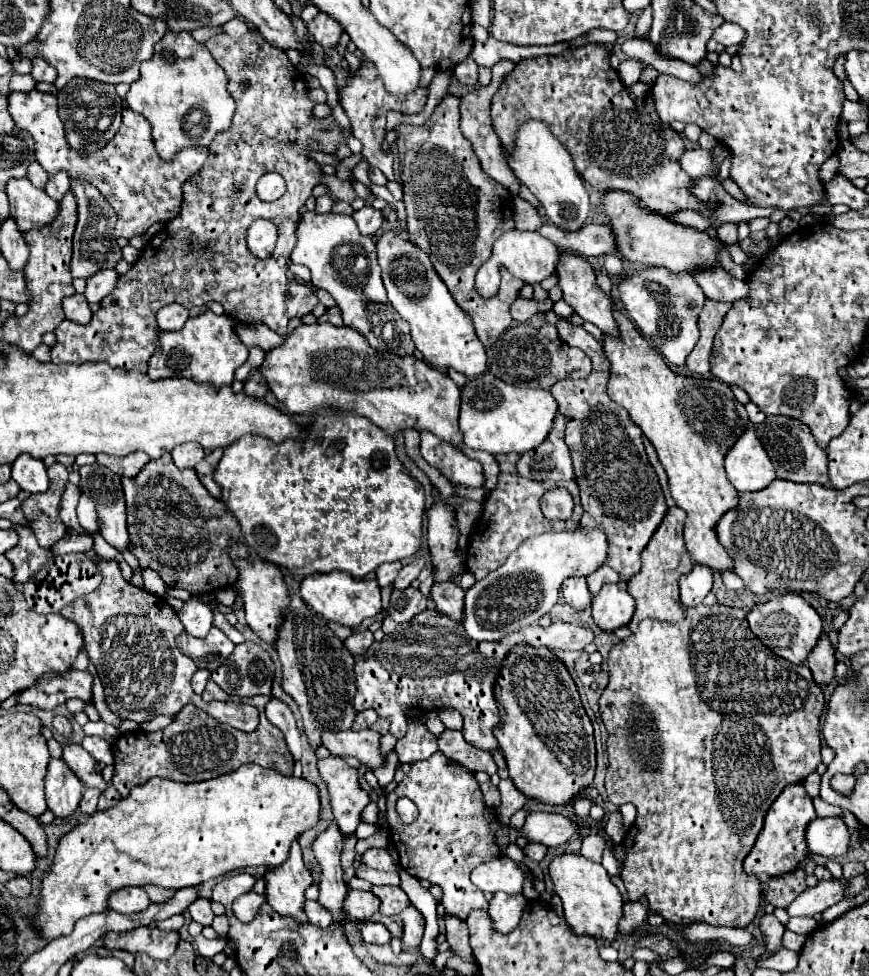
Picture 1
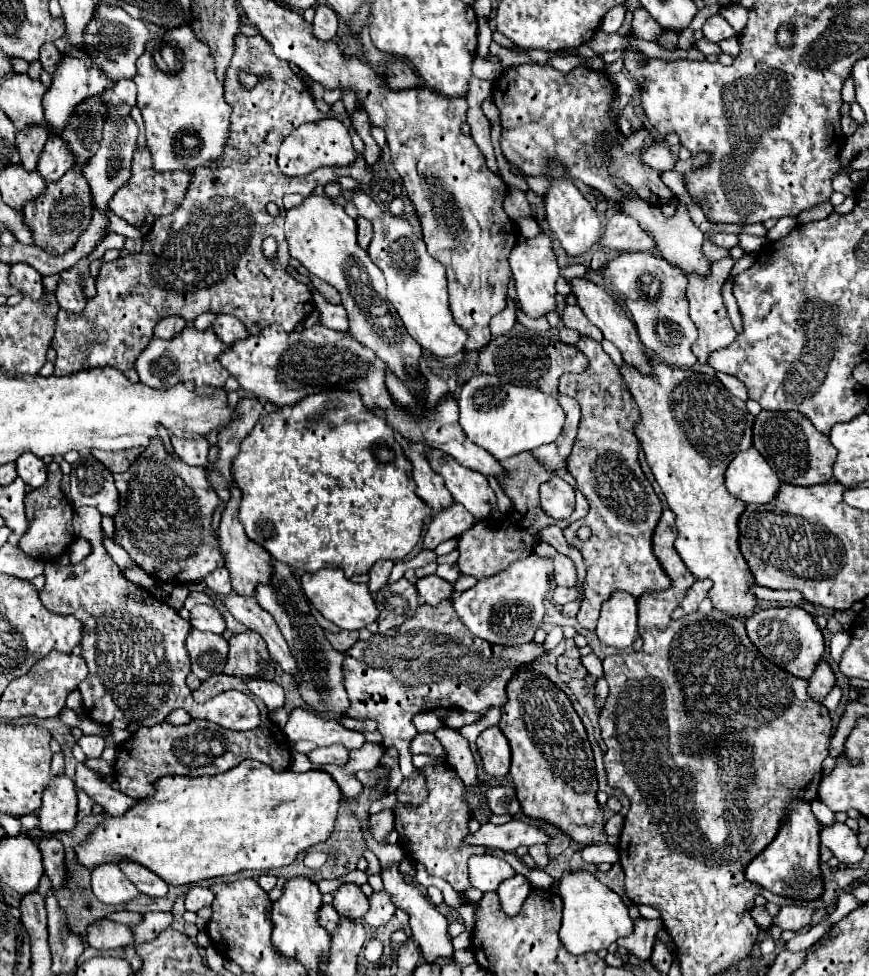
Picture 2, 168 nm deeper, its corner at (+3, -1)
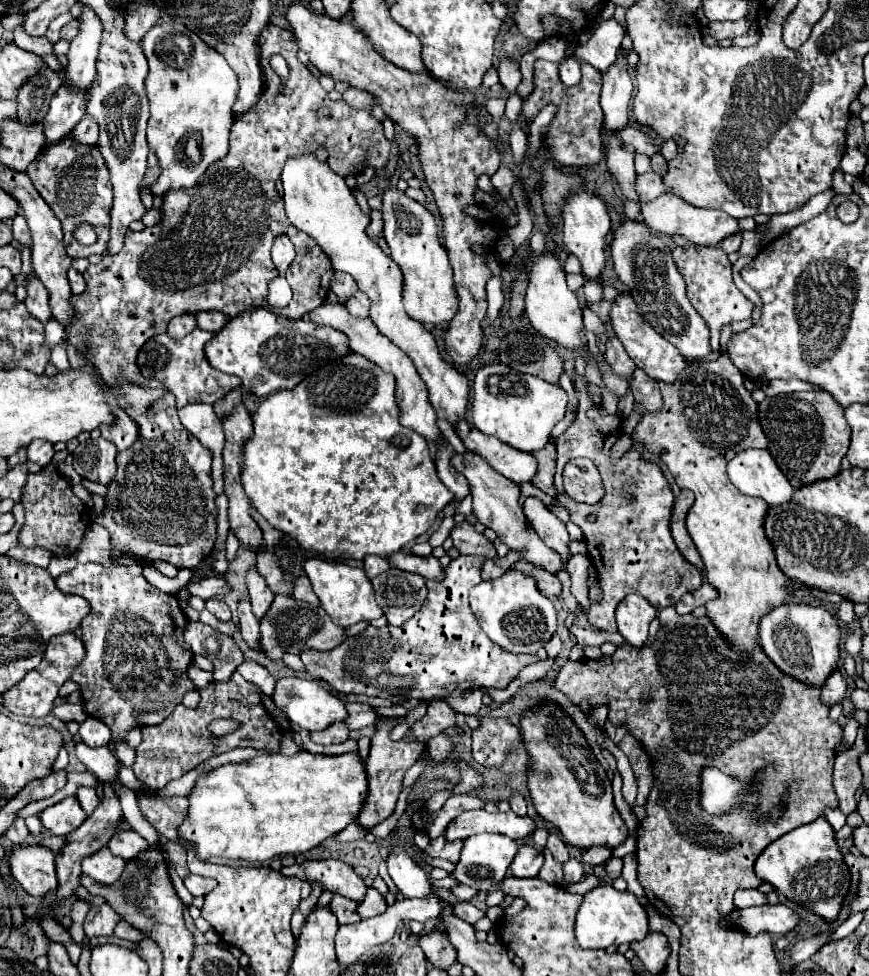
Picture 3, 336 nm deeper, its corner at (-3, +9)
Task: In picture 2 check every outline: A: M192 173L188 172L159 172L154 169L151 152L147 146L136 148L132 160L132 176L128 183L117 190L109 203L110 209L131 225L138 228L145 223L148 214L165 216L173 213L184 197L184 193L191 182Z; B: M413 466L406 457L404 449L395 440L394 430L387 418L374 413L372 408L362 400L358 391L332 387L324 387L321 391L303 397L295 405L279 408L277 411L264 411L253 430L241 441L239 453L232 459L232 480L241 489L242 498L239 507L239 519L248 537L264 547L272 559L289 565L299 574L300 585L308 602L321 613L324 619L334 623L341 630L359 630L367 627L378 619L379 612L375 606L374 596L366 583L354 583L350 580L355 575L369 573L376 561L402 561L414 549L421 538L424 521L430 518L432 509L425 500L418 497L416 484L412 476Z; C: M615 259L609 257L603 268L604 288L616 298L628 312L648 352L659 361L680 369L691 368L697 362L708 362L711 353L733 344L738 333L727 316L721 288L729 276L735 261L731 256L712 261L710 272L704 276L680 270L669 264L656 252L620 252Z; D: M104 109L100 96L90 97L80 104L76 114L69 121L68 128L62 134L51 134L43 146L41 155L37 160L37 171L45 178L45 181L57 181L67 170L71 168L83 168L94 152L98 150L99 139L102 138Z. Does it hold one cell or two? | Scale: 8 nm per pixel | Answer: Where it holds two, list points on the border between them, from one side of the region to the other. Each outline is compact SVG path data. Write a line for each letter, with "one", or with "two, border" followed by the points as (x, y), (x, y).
A: one
B: two, border (299, 575), (319, 570), (324, 566), (337, 566), (349, 578)
C: two, border (683, 270), (686, 277), (688, 315), (697, 330), (691, 350), (698, 361)
D: two, border (59, 135), (67, 142), (75, 155), (73, 166)

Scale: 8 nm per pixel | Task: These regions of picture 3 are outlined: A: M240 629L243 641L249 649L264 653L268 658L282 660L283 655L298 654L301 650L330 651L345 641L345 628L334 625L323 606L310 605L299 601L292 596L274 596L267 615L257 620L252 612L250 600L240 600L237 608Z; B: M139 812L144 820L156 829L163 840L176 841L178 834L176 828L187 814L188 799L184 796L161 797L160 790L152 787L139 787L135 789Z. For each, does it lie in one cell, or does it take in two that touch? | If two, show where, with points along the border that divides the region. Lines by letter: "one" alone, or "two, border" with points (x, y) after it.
A: two, border (260, 620), (259, 647), (264, 652)
B: one

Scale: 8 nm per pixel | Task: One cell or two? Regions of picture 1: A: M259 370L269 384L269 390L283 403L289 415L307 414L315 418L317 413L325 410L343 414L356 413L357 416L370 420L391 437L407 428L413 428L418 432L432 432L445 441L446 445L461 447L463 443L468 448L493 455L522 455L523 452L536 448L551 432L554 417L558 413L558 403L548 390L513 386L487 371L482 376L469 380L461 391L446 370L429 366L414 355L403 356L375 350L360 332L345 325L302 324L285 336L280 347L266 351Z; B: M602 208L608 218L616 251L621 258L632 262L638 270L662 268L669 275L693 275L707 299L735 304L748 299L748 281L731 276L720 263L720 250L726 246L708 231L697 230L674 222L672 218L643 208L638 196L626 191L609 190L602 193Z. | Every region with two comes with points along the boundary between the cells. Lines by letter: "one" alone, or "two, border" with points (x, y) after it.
A: two, border (461, 391), (458, 428), (463, 442)
B: two, border (720, 267), (703, 270), (693, 275)

